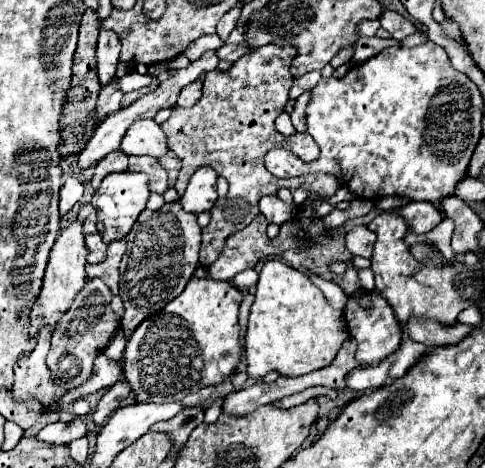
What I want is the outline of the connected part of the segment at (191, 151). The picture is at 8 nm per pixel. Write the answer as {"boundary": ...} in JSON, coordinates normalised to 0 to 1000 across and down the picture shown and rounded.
{"boundary":[[[544,98],[528,103],[515,115],[503,115],[470,154],[437,150],[421,167],[416,205],[392,231],[355,231],[355,248],[334,265],[334,278],[346,295],[346,316],[363,325],[375,342],[375,359],[363,380],[363,410],[375,419],[379,402],[404,355],[433,355],[462,376],[474,393],[470,419],[454,423],[449,436],[433,449],[437,470],[416,491],[412,521],[412,564],[437,564],[470,500],[511,483],[520,466],[532,462],[532,427],[548,415],[573,415],[577,402],[594,402],[598,410],[614,402],[631,402],[635,410],[652,410],[664,423],[680,423],[701,402],[701,389],[676,372],[619,376],[619,380],[569,380],[544,355],[544,333],[561,316],[619,321],[619,303],[635,286],[602,286],[577,291],[565,274],[569,248],[586,235],[594,218],[594,197],[602,188],[598,132],[610,120],[610,103],[602,98]]]}

